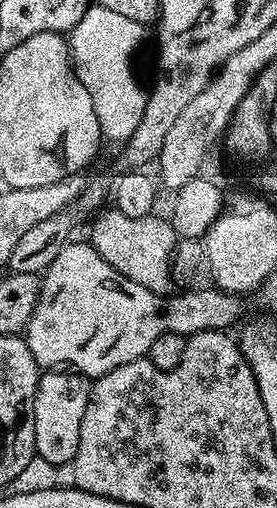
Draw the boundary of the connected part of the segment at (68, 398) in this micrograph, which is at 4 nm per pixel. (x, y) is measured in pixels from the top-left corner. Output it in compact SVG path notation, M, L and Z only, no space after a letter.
M48 370L41 375L34 398L36 455L57 466L71 465L72 459L78 454L82 414L86 414L91 393L89 377L75 370Z

